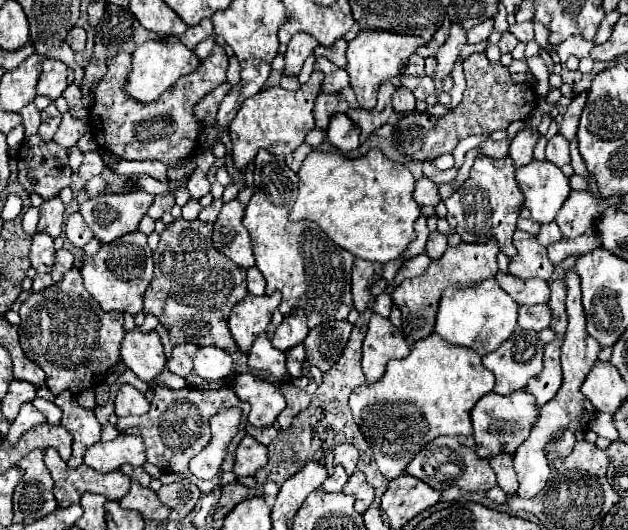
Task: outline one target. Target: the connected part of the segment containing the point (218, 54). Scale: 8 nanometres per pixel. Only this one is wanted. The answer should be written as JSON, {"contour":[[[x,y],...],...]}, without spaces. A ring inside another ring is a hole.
{"contour":[[[214,46],[210,56],[200,62],[200,68],[184,78],[180,78],[170,90],[162,94],[156,102],[140,104],[124,96],[124,78],[130,70],[130,54],[116,54],[106,62],[108,72],[94,88],[94,106],[90,110],[90,130],[98,146],[110,154],[124,160],[160,160],[168,168],[178,168],[182,160],[196,154],[198,138],[204,126],[194,116],[194,106],[210,90],[226,82],[228,56],[222,46]]]}

